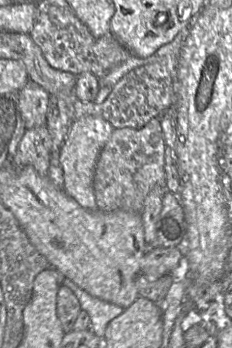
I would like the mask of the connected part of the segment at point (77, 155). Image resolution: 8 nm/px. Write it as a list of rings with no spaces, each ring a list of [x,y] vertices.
[[[87,115],[75,119],[59,151],[64,175],[64,191],[83,208],[97,210],[94,192],[94,173],[98,156],[111,137],[114,127],[105,119]]]

